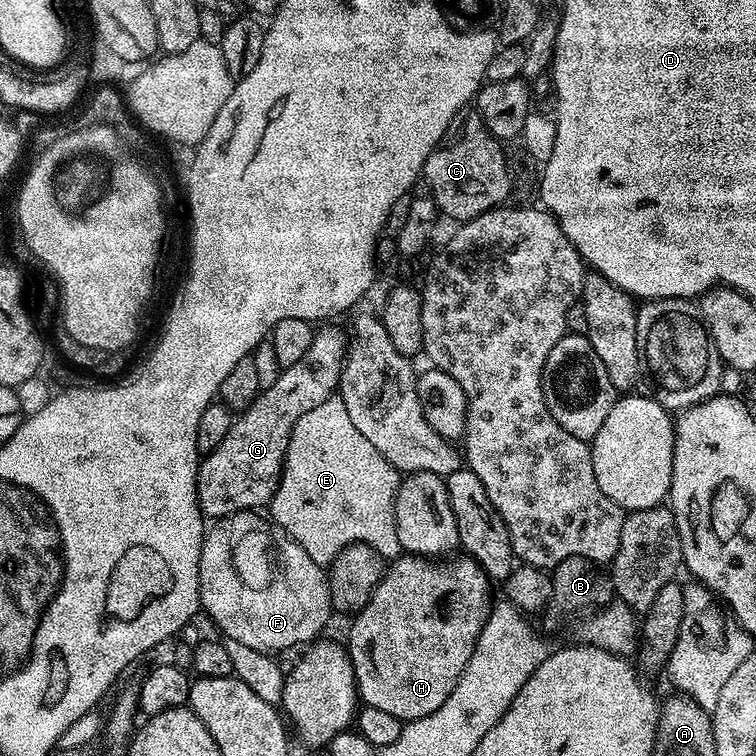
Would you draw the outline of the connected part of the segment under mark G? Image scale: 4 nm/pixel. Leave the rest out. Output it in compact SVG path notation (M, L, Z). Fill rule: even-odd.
M332 326L321 327L324 329L315 333L306 354L294 366L283 369L274 386L263 389L256 401L233 419L222 442L201 459L196 493L205 517L232 516L235 512L260 510L270 504L283 474L287 440L295 422L314 406L337 395L340 387L346 344L340 341L338 329L328 327Z

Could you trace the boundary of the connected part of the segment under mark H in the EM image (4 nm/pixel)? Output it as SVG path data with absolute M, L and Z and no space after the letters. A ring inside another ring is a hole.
M411 554L393 559L370 602L351 617L352 629L348 632L346 647L354 666L356 691L367 707L382 710L398 722L426 718L426 714L434 714L434 710L450 698L450 690L458 686L458 678L462 678L462 670L466 670L466 662L470 662L470 654L474 654L478 634L482 634L482 626L486 626L486 618L494 603L493 581L478 562L463 559L441 562Z

